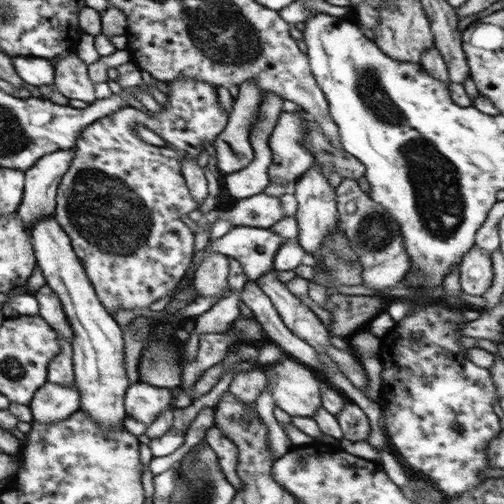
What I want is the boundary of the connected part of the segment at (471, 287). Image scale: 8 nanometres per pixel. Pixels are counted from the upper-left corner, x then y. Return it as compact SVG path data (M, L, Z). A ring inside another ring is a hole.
M473 246L459 264L461 289L472 296L483 296L490 288L493 278L491 257L484 254L479 246Z

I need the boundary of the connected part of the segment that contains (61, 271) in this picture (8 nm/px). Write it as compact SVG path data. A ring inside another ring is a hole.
M43 216L31 228L30 236L37 265L46 284L58 295L73 330L71 346L76 389L80 393L79 410L97 424L115 428L124 422L124 400L131 386L124 365L124 328L118 325L100 302L82 261L74 252L70 237L55 217Z

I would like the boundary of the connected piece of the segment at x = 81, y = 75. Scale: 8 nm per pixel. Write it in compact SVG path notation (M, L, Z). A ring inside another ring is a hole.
M77 54L67 55L57 61L53 85L60 94L68 98L76 97L87 105L96 100L94 84L88 76L87 65Z

